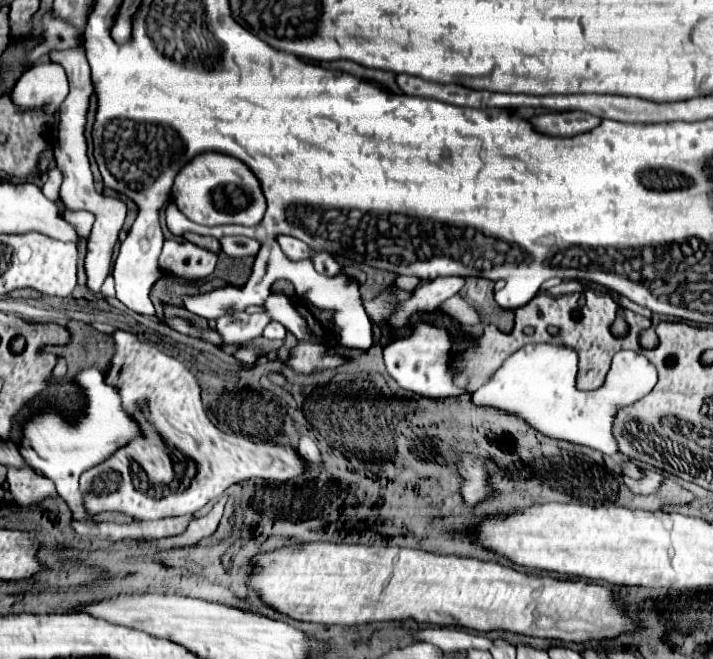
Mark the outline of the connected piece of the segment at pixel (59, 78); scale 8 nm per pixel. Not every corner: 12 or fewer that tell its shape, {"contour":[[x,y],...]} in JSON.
{"contour":[[62,66],[26,70],[10,92],[18,110],[54,114],[68,96]]}

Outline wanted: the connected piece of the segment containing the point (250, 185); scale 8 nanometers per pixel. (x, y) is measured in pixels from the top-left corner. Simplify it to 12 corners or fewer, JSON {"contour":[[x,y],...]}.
{"contour":[[192,158],[170,198],[202,226],[256,226],[266,200],[250,168]]}

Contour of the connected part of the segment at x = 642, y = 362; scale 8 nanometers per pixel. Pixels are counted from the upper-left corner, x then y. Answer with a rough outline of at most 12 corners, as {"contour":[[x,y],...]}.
{"contour":[[528,344],[472,394],[546,438],[616,454],[618,408],[654,388],[620,350],[604,386],[576,388],[572,348]]}

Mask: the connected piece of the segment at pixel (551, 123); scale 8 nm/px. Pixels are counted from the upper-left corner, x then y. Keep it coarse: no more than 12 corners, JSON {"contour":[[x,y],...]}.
{"contour":[[546,112],[530,122],[546,136],[574,136],[598,126],[588,112]]}

